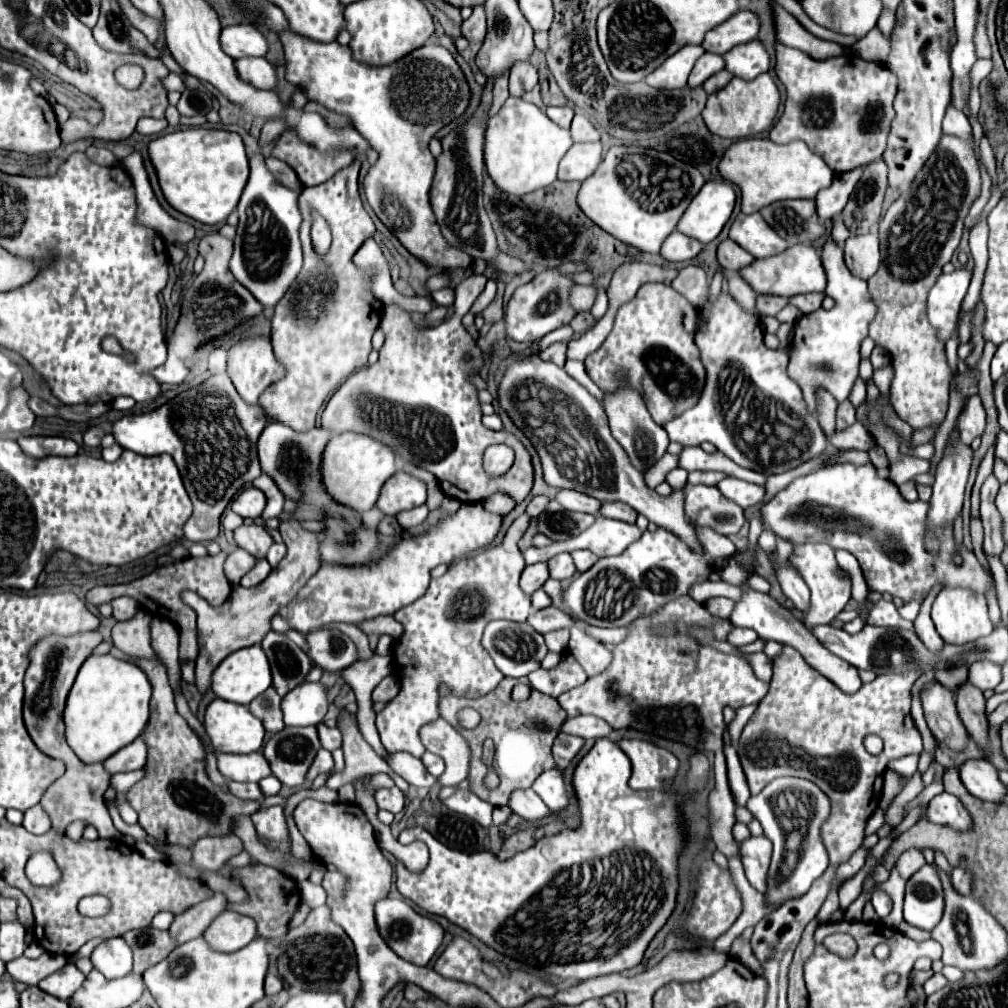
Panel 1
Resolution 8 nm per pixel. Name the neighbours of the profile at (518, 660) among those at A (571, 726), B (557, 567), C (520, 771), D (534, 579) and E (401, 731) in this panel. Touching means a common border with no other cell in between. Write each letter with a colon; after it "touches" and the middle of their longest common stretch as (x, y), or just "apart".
A: apart
B: apart
C: touches (515, 677)
D: apart
E: touches (487, 651)

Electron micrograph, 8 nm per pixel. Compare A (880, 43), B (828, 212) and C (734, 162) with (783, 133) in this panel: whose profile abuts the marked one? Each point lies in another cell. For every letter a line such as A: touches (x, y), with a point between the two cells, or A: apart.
A: touches (871, 60)
B: touches (848, 171)
C: touches (807, 146)

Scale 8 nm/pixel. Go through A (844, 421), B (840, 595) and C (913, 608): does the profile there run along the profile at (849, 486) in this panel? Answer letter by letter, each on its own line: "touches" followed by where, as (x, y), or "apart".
A: apart
B: touches (817, 542)
C: touches (914, 597)

